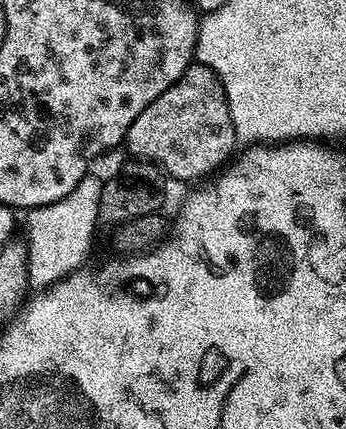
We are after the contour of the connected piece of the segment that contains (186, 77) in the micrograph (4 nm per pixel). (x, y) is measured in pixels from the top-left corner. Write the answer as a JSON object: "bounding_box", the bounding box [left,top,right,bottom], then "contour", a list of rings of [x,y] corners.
{"bounding_box":[124,62,236,181],"contour":[[[191,62],[184,74],[180,74],[180,78],[176,78],[176,82],[172,82],[172,86],[168,86],[168,90],[160,94],[160,98],[156,98],[156,102],[148,102],[148,106],[144,106],[140,114],[136,114],[136,122],[132,122],[132,126],[128,126],[126,131],[124,148],[134,155],[135,161],[154,164],[159,173],[166,175],[167,172],[174,180],[201,181],[206,178],[201,176],[214,171],[217,173],[235,155],[236,141],[224,86],[219,82],[216,73],[208,66]]]}

